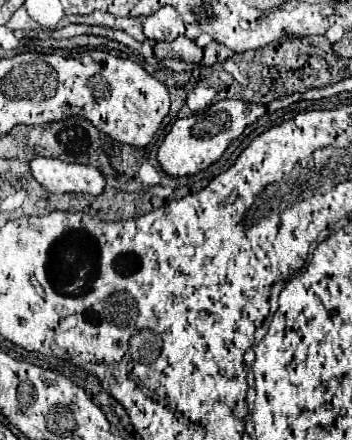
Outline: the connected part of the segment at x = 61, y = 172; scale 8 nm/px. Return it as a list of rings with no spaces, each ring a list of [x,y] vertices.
[[[33,158],[31,160],[33,178],[49,192],[81,192],[99,196],[105,190],[103,174],[93,166],[69,164],[55,158]]]

